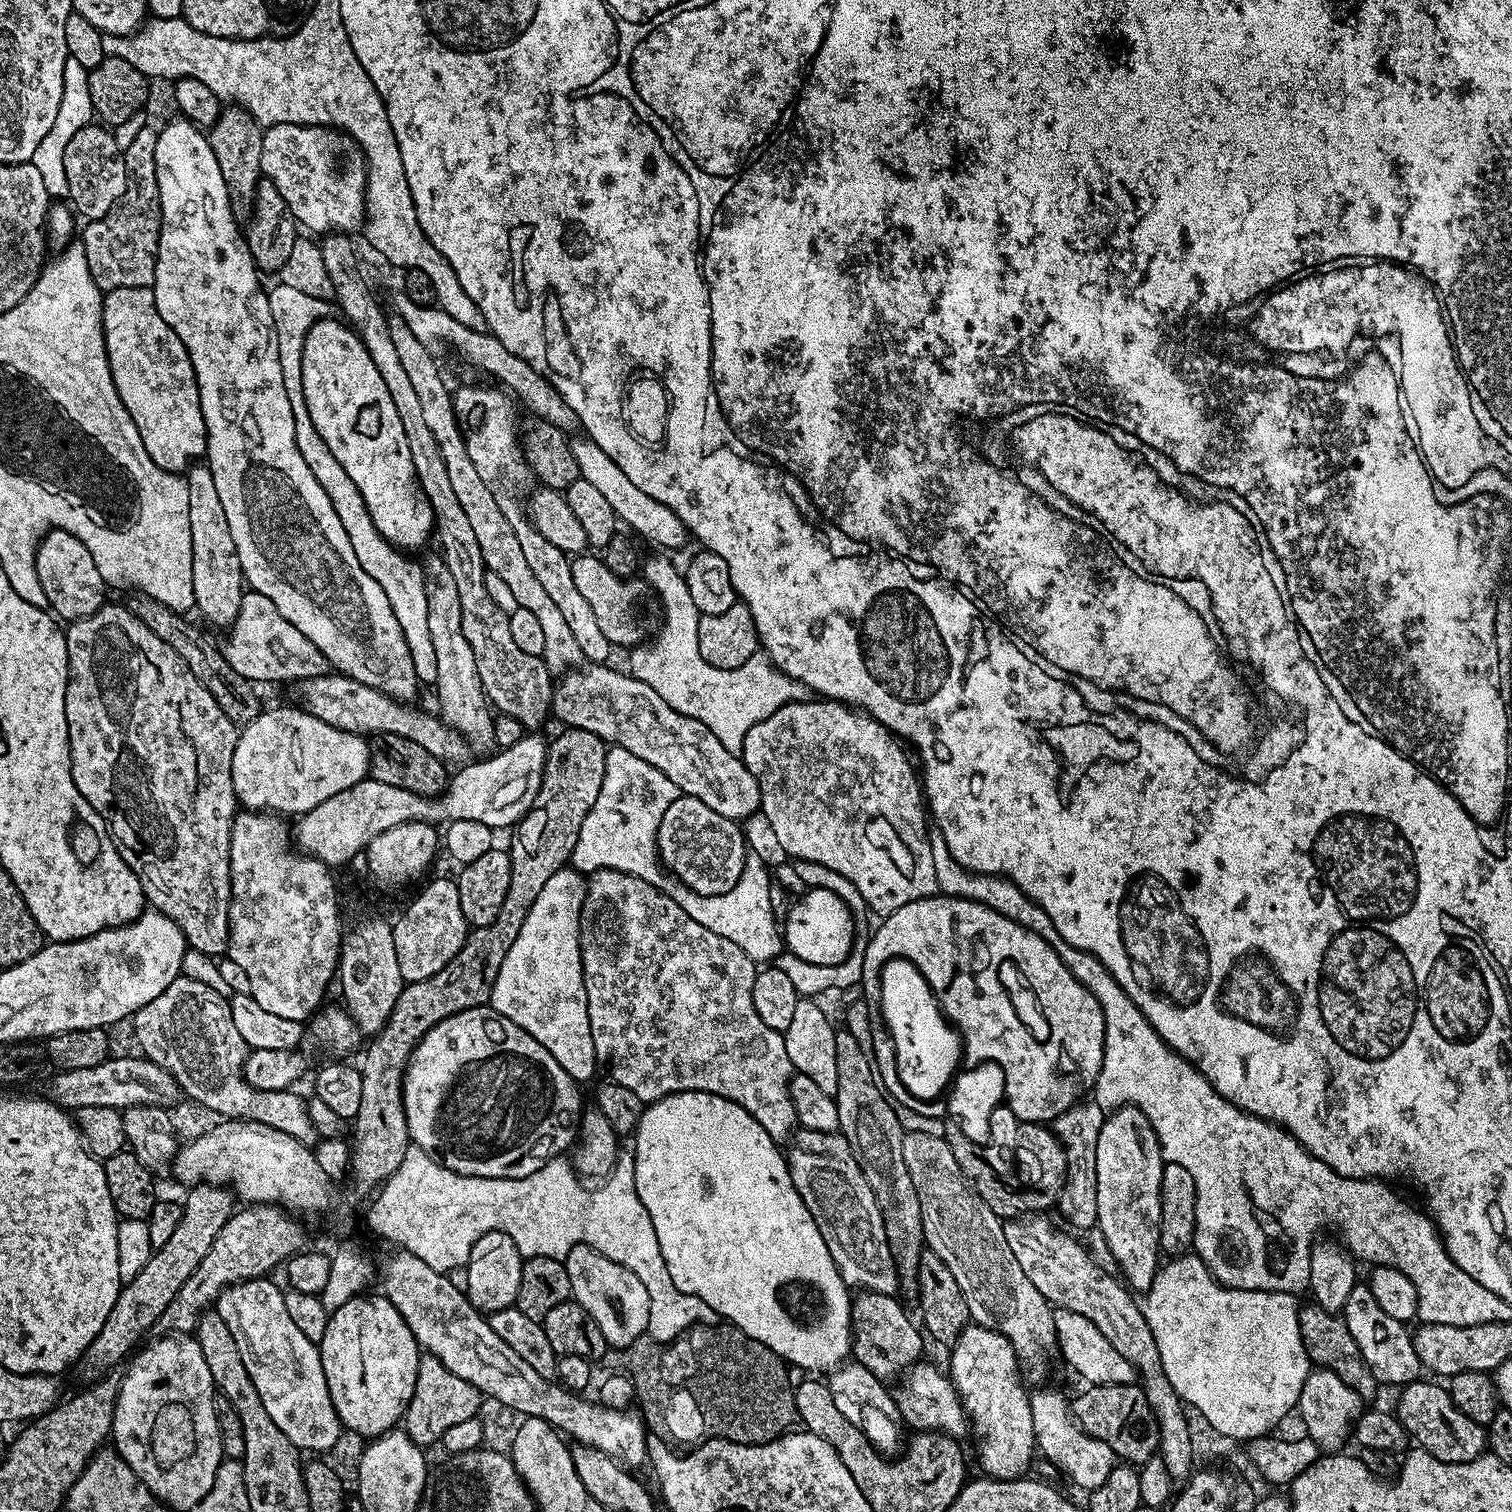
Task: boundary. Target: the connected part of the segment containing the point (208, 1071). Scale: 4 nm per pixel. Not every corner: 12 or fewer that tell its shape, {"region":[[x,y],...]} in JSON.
{"region":[[180,975],[131,1017],[143,1059],[201,1109],[318,1135],[296,1090],[259,1092],[231,1003]]}

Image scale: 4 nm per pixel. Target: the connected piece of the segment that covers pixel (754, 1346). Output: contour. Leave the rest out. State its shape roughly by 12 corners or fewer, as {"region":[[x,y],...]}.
{"region":[[743,1330],[664,1345],[673,1434],[768,1440],[789,1365]]}

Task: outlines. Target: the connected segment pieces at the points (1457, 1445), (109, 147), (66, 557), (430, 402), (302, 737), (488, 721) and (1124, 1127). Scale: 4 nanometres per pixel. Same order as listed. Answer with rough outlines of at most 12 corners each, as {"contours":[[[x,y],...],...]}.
{"contours":[[[1443,1383],[1399,1389],[1394,1415],[1438,1462],[1486,1452],[1485,1425]],[[91,124],[66,144],[69,201],[107,216],[128,171],[113,131]],[[66,530],[45,532],[38,582],[61,621],[106,602],[90,550]],[[388,316],[485,569],[538,617],[544,665],[582,657],[558,605],[530,570],[514,526],[482,482],[433,349]],[[303,707],[239,729],[232,782],[296,818],[368,775],[368,740]],[[443,555],[423,561],[438,715],[480,754],[494,712]],[[1142,1110],[1105,1115],[1098,1235],[1147,1293],[1162,1264],[1160,1139]]]}

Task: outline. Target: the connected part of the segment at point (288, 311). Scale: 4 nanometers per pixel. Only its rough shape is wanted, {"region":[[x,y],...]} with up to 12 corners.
{"region":[[279,282],[267,289],[298,450],[318,478],[362,570],[408,633],[416,572],[378,532],[310,422],[302,346],[333,305]]}

